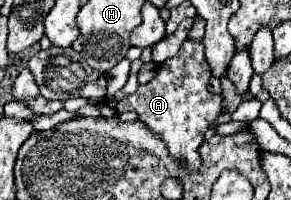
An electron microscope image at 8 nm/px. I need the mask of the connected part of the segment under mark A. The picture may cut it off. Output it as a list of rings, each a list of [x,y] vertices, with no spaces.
[[[186,39],[180,51],[172,59],[160,65],[158,73],[150,83],[140,85],[136,93],[128,95],[116,105],[116,113],[122,111],[138,113],[138,119],[164,139],[172,157],[186,161],[188,171],[200,167],[198,147],[204,141],[204,133],[208,131],[210,123],[220,115],[220,103],[222,103],[220,94],[208,91],[211,72],[205,59],[204,49],[201,40]]]

